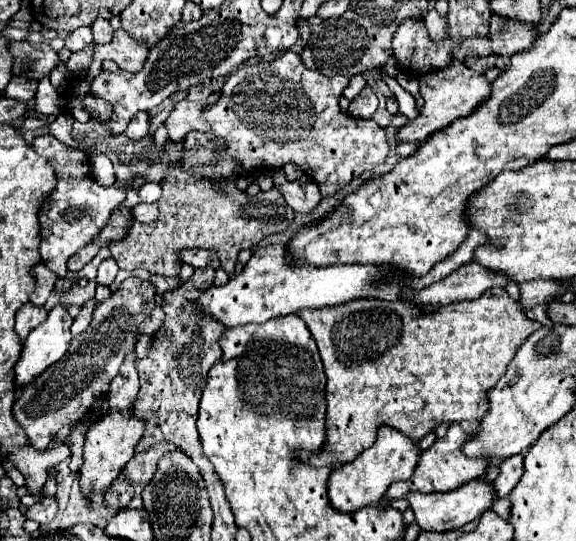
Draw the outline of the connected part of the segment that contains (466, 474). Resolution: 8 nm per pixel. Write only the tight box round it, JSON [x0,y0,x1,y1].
[386,423,488,499]

